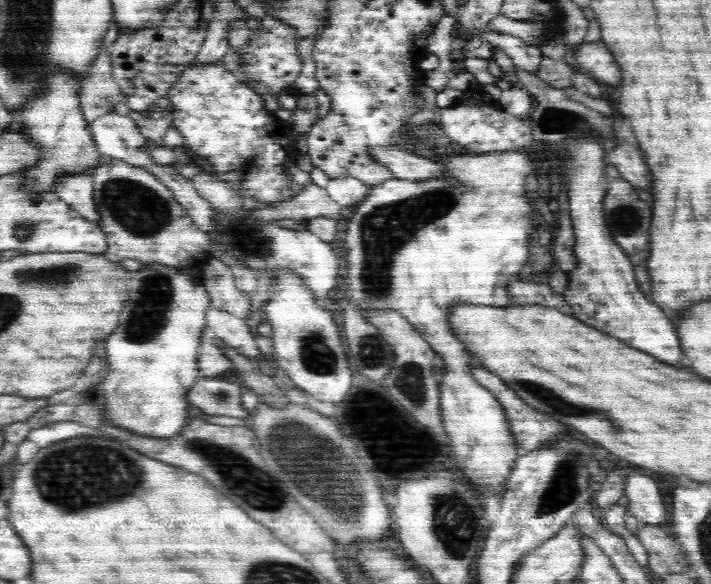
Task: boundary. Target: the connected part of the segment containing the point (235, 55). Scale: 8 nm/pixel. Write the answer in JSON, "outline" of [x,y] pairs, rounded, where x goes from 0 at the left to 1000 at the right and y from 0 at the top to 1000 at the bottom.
{"outline":[[[374,31],[368,39],[363,41],[363,51],[353,55],[352,68],[335,86],[323,86],[323,98],[329,103],[329,111],[343,144],[353,149],[354,144],[373,147],[374,168],[384,164],[387,171],[387,187],[391,193],[397,193],[397,187],[390,183],[391,164],[394,161],[412,161],[422,164],[416,158],[416,134],[422,130],[425,120],[422,101],[412,92],[411,79],[406,79],[404,65],[404,51],[395,48],[394,39],[388,39],[388,31]]]}

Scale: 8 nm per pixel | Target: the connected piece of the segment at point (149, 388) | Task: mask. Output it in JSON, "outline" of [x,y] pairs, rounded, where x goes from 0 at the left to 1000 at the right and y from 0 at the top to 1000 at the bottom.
{"outline":[[[207,450],[201,461],[184,469],[183,510],[169,534],[169,558],[149,582],[155,637],[141,658],[141,682],[149,688],[149,728],[167,736],[186,736],[217,750],[245,750],[262,731],[263,675],[284,646],[277,628],[284,567],[291,565],[288,538],[297,510],[284,483],[283,461],[243,457],[225,450]]]}

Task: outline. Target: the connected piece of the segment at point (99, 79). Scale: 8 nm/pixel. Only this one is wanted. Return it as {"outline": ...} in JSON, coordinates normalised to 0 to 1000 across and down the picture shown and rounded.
{"outline":[[[149,82],[129,106],[127,130],[110,149],[110,170],[124,212],[145,195],[163,190],[165,182],[176,175],[177,166],[159,135],[156,96]]]}

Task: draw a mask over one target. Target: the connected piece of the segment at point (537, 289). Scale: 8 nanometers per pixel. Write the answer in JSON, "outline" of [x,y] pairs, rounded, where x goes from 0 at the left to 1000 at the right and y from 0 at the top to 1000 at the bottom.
{"outline":[[[727,473],[726,479],[720,479],[714,488],[714,500],[720,500],[720,521],[743,517],[743,521],[759,521],[759,524],[771,524],[771,527],[785,527],[793,538],[805,538],[805,531],[796,524],[797,515],[793,514],[792,505],[783,502],[769,486],[743,483],[743,479],[733,479]]]}

